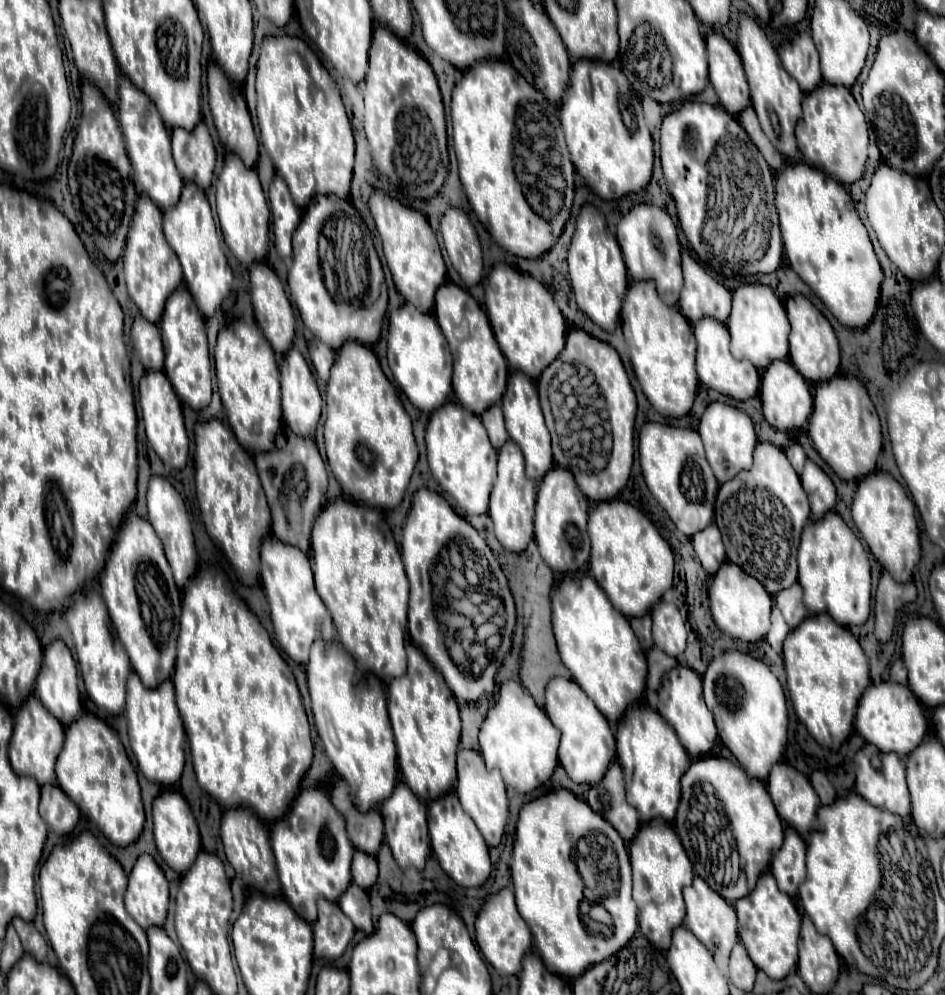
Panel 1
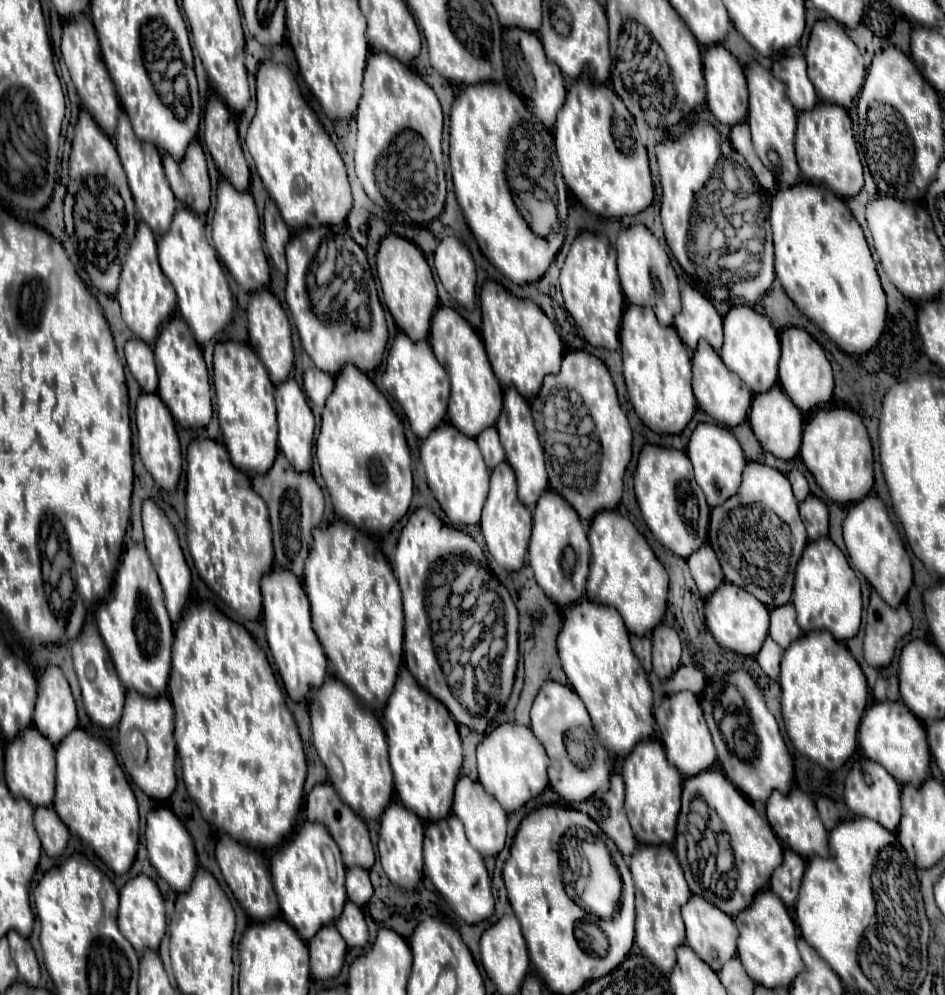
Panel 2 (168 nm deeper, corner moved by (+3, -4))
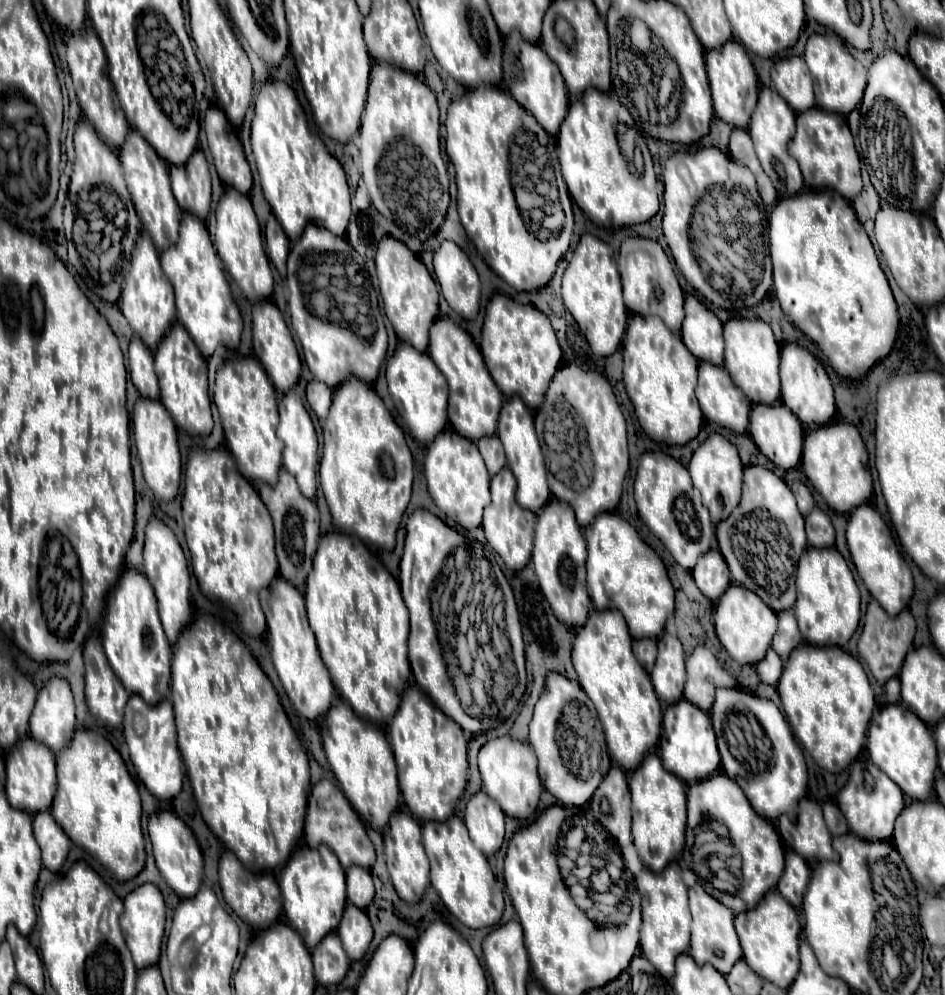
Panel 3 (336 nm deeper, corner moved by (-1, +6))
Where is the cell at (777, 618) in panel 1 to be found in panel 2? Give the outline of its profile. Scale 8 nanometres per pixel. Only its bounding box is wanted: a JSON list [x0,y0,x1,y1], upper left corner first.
[755,638,783,680]

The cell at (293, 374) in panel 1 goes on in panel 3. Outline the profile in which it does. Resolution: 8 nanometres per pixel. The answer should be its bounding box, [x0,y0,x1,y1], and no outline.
[277,390,317,498]

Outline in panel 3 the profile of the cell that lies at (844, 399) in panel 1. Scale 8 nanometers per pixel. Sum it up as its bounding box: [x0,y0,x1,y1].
[803,422,873,514]

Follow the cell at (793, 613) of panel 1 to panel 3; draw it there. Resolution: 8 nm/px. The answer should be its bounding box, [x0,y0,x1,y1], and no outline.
[773,610,803,660]

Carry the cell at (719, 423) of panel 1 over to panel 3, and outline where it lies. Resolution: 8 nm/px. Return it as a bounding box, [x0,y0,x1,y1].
[689,434,743,524]

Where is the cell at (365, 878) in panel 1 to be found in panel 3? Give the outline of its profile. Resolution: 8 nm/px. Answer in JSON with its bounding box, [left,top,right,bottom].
[347,866,375,908]

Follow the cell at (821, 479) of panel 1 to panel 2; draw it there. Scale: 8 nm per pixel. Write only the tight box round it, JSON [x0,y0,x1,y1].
[799,494,829,540]

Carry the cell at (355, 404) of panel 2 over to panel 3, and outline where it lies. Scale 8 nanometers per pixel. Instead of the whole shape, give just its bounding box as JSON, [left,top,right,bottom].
[319,380,413,550]

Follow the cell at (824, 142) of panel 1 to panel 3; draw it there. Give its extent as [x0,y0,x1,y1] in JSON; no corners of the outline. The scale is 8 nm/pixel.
[789,108,863,200]

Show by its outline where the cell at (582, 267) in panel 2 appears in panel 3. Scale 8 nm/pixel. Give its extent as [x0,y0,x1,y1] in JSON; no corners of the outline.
[561,234,629,356]

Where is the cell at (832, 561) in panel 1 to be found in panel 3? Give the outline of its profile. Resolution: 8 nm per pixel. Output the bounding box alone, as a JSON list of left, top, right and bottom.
[793,548,861,646]

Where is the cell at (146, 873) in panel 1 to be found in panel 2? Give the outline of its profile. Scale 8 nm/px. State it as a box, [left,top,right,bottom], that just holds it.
[119,876,165,956]

